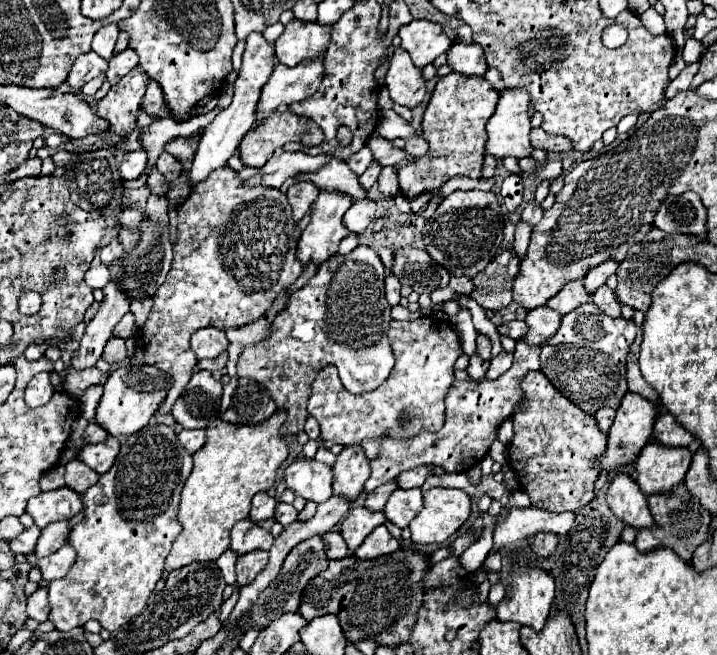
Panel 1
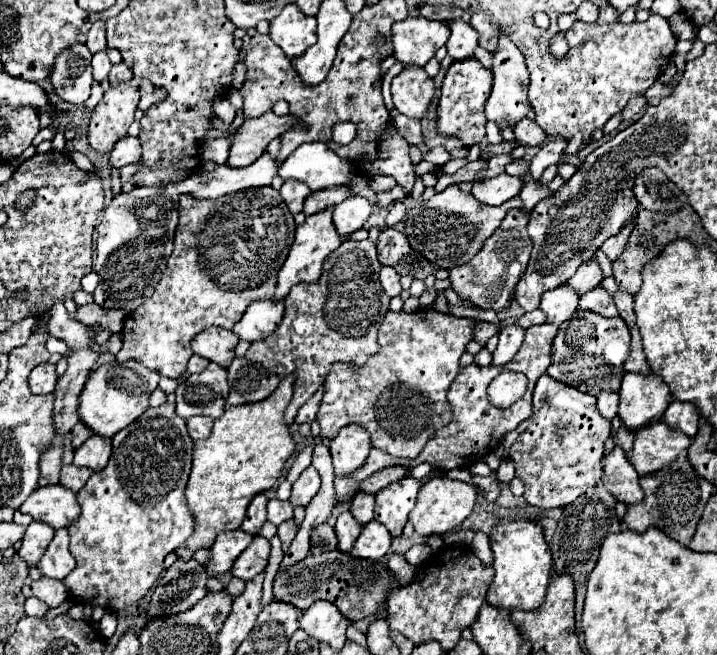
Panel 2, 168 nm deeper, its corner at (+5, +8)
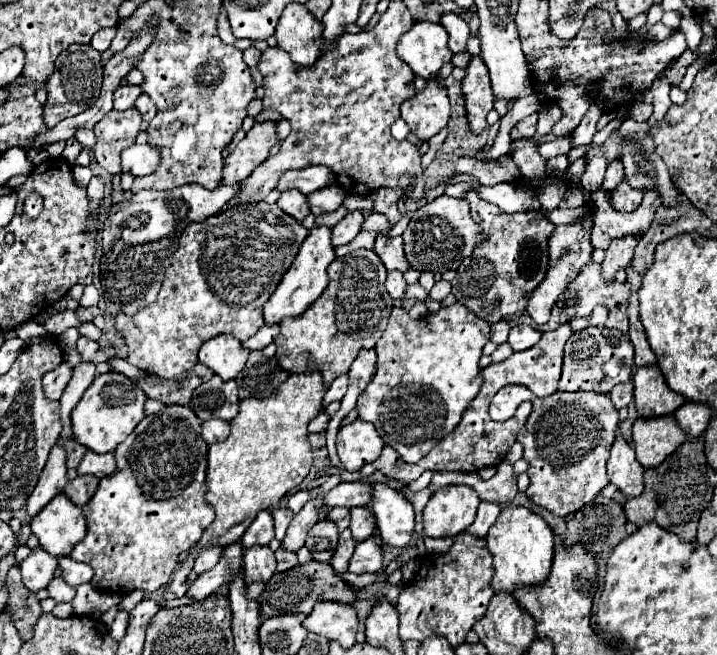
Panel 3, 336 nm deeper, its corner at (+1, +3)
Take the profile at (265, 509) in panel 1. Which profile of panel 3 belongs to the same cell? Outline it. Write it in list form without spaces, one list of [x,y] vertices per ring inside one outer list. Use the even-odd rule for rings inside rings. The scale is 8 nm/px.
[[[261,511],[255,521],[249,525],[249,529],[245,531],[245,535],[241,537],[241,543],[245,549],[253,547],[253,545],[269,545],[269,541],[275,537],[273,531],[273,517],[269,511]]]

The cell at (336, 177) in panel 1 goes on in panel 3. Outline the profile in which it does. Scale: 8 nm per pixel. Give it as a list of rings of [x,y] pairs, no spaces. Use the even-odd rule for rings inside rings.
[[[309,167],[309,169],[301,169],[301,171],[287,171],[281,175],[281,179],[277,181],[277,191],[289,191],[289,189],[299,189],[301,193],[309,195],[325,185],[331,185],[335,181],[333,173],[329,173],[329,169],[325,167]]]

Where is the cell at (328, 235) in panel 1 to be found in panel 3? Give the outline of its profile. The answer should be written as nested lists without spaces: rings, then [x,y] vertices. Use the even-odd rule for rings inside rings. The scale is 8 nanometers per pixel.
[[[315,227],[309,231],[307,239],[303,241],[293,265],[281,279],[275,293],[269,297],[269,301],[263,305],[263,319],[267,325],[279,323],[283,317],[299,317],[305,313],[305,309],[323,293],[323,289],[329,283],[327,267],[335,259],[335,249],[331,245],[331,229],[329,227]]]

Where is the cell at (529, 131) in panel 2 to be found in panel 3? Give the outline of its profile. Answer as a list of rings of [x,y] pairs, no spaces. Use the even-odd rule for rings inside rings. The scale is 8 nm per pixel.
[[[533,113],[525,119],[521,119],[513,129],[511,129],[511,139],[523,139],[523,137],[533,137],[535,135],[535,127],[537,127],[537,119],[539,115]]]

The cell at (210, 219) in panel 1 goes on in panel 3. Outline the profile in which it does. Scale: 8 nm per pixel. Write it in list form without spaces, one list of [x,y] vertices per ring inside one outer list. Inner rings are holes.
[[[265,201],[237,205],[201,223],[189,223],[179,239],[179,249],[165,271],[157,301],[139,309],[135,315],[121,313],[115,317],[115,329],[129,347],[127,361],[141,371],[155,373],[163,379],[173,379],[197,363],[197,353],[205,341],[221,333],[229,333],[241,343],[247,341],[263,327],[263,303],[271,297],[285,271],[291,267],[307,233],[309,231],[301,223],[293,221],[293,217],[281,211],[275,203],[269,205]],[[207,279],[213,279],[213,291],[209,289]]]

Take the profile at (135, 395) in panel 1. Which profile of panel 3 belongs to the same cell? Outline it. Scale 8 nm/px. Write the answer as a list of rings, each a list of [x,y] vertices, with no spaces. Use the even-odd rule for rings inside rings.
[[[105,373],[93,379],[89,389],[83,393],[81,401],[71,411],[71,429],[73,439],[85,445],[87,449],[95,453],[109,453],[115,451],[119,443],[127,439],[127,435],[137,427],[137,423],[145,417],[143,405],[147,397],[137,389],[131,379],[127,379],[121,373]]]

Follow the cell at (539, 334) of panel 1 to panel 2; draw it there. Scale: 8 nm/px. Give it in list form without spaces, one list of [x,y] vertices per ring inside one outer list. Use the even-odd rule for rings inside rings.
[[[559,286],[541,296],[539,310],[547,316],[549,324],[561,326],[577,310],[579,296],[569,286]]]

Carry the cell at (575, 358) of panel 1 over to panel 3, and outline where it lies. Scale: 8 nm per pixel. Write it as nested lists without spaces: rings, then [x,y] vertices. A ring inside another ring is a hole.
[[[589,327],[573,333],[565,345],[563,375],[559,391],[599,391],[609,393],[617,383],[629,381],[633,371],[633,345],[623,333],[605,327]]]

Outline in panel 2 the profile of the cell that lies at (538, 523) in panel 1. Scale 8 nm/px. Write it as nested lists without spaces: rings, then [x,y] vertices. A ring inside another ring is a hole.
[[[503,458],[501,460],[501,466],[497,468],[497,480],[503,484],[503,486],[507,486],[507,482],[511,482],[513,478],[515,478],[515,468],[513,468],[513,462],[509,460],[509,458]]]

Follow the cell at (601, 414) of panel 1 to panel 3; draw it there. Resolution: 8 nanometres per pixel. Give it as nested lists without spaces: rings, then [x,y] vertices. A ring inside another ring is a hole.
[[[629,379],[627,383],[619,383],[619,385],[615,385],[615,387],[611,389],[609,395],[611,395],[613,405],[615,405],[617,409],[627,407],[627,405],[631,403],[631,399],[633,399],[633,381]]]

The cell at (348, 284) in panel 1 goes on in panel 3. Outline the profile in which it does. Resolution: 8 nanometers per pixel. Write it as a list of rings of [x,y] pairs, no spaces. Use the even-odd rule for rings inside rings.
[[[357,249],[345,257],[337,257],[329,265],[329,287],[321,297],[301,315],[287,317],[279,323],[277,361],[289,373],[305,373],[319,369],[325,385],[347,373],[357,353],[365,347],[375,347],[377,339],[387,327],[393,299],[385,289],[387,269],[371,249]]]

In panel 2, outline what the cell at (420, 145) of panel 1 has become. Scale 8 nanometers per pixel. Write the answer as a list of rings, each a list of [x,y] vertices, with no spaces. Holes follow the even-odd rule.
[[[437,146],[437,148],[429,148],[427,152],[423,152],[423,160],[431,162],[431,164],[437,164],[437,166],[443,166],[451,160],[451,156],[443,146]]]

